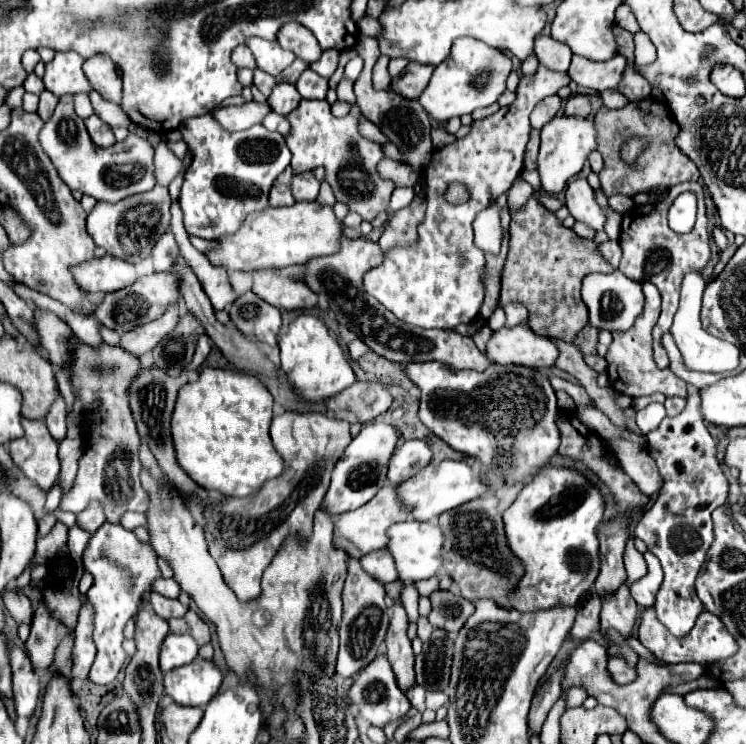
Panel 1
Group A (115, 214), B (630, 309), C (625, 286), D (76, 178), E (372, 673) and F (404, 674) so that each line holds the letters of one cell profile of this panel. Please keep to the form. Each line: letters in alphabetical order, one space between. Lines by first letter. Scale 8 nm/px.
A
B C
D
E
F

